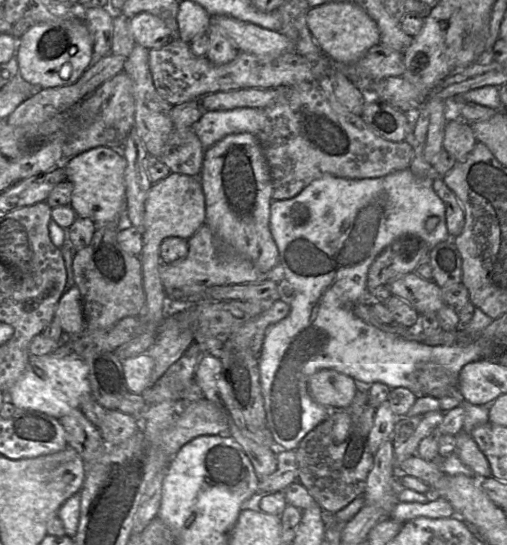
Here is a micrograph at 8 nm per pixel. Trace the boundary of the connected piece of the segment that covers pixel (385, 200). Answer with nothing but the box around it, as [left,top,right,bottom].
[258,168,490,451]

